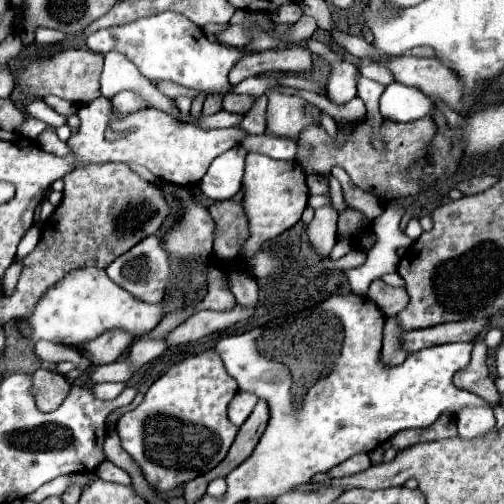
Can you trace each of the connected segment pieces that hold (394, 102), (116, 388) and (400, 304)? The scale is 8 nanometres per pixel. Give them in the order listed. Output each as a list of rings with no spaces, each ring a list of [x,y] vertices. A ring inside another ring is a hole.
[[[392,82],[380,96],[380,114],[394,122],[410,122],[432,112],[432,102],[416,90],[400,82]]]
[[[106,382],[93,386],[94,395],[102,400],[112,400],[116,398],[126,387],[124,382]]]
[[[374,280],[368,290],[368,298],[374,300],[386,316],[396,316],[408,304],[408,294],[404,288],[392,288],[382,280]]]

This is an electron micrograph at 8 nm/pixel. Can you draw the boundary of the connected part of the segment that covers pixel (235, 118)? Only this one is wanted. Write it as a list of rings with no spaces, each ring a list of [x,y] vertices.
[[[220,110],[215,114],[205,117],[203,114],[196,119],[200,127],[204,130],[229,128],[237,126],[242,120],[243,116],[239,114],[230,114],[225,110]]]

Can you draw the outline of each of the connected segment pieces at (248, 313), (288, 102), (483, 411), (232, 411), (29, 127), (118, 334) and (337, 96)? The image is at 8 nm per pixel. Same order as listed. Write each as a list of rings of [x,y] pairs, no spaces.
[[[234,306],[232,310],[226,312],[216,312],[216,310],[200,310],[194,316],[190,316],[184,324],[180,324],[178,328],[174,328],[168,336],[166,342],[170,346],[180,346],[180,344],[188,344],[188,342],[196,342],[208,334],[226,330],[228,326],[248,320],[252,318],[255,310],[248,310],[242,306]]]
[[[268,88],[268,114],[266,114],[266,128],[268,134],[298,138],[300,130],[308,124],[314,124],[304,114],[306,100],[298,96],[280,94],[276,88]]]
[[[490,404],[466,406],[458,412],[458,434],[464,438],[476,438],[494,428],[496,418]]]
[[[238,392],[238,394],[234,396],[234,400],[230,402],[230,406],[228,406],[228,418],[230,418],[236,426],[240,426],[240,424],[252,414],[256,402],[258,402],[258,398],[256,398],[254,394]]]
[[[28,116],[26,118],[26,122],[24,122],[24,128],[20,130],[26,138],[36,138],[36,136],[40,136],[44,130],[48,130],[50,126],[46,124],[46,122],[42,122],[42,120],[36,120],[36,118],[32,118],[32,116]]]
[[[106,330],[104,334],[96,336],[94,340],[76,346],[74,350],[78,350],[82,356],[86,356],[94,366],[110,364],[122,356],[122,352],[130,346],[132,340],[134,340],[134,336],[130,332]]]
[[[312,38],[305,40],[310,50],[314,50],[314,54],[320,54],[322,58],[326,58],[332,66],[332,76],[328,80],[328,98],[332,104],[348,104],[354,96],[356,96],[356,74],[358,68],[346,60],[342,60],[340,56],[336,56],[328,46],[320,44]]]

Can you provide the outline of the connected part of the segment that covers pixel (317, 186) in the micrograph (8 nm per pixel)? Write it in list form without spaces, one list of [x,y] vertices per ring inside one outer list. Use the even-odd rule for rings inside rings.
[[[309,175],[307,177],[307,186],[310,195],[321,195],[324,194],[324,192],[328,194],[328,192],[330,192],[330,188],[328,188],[326,180],[324,180],[320,175]]]

